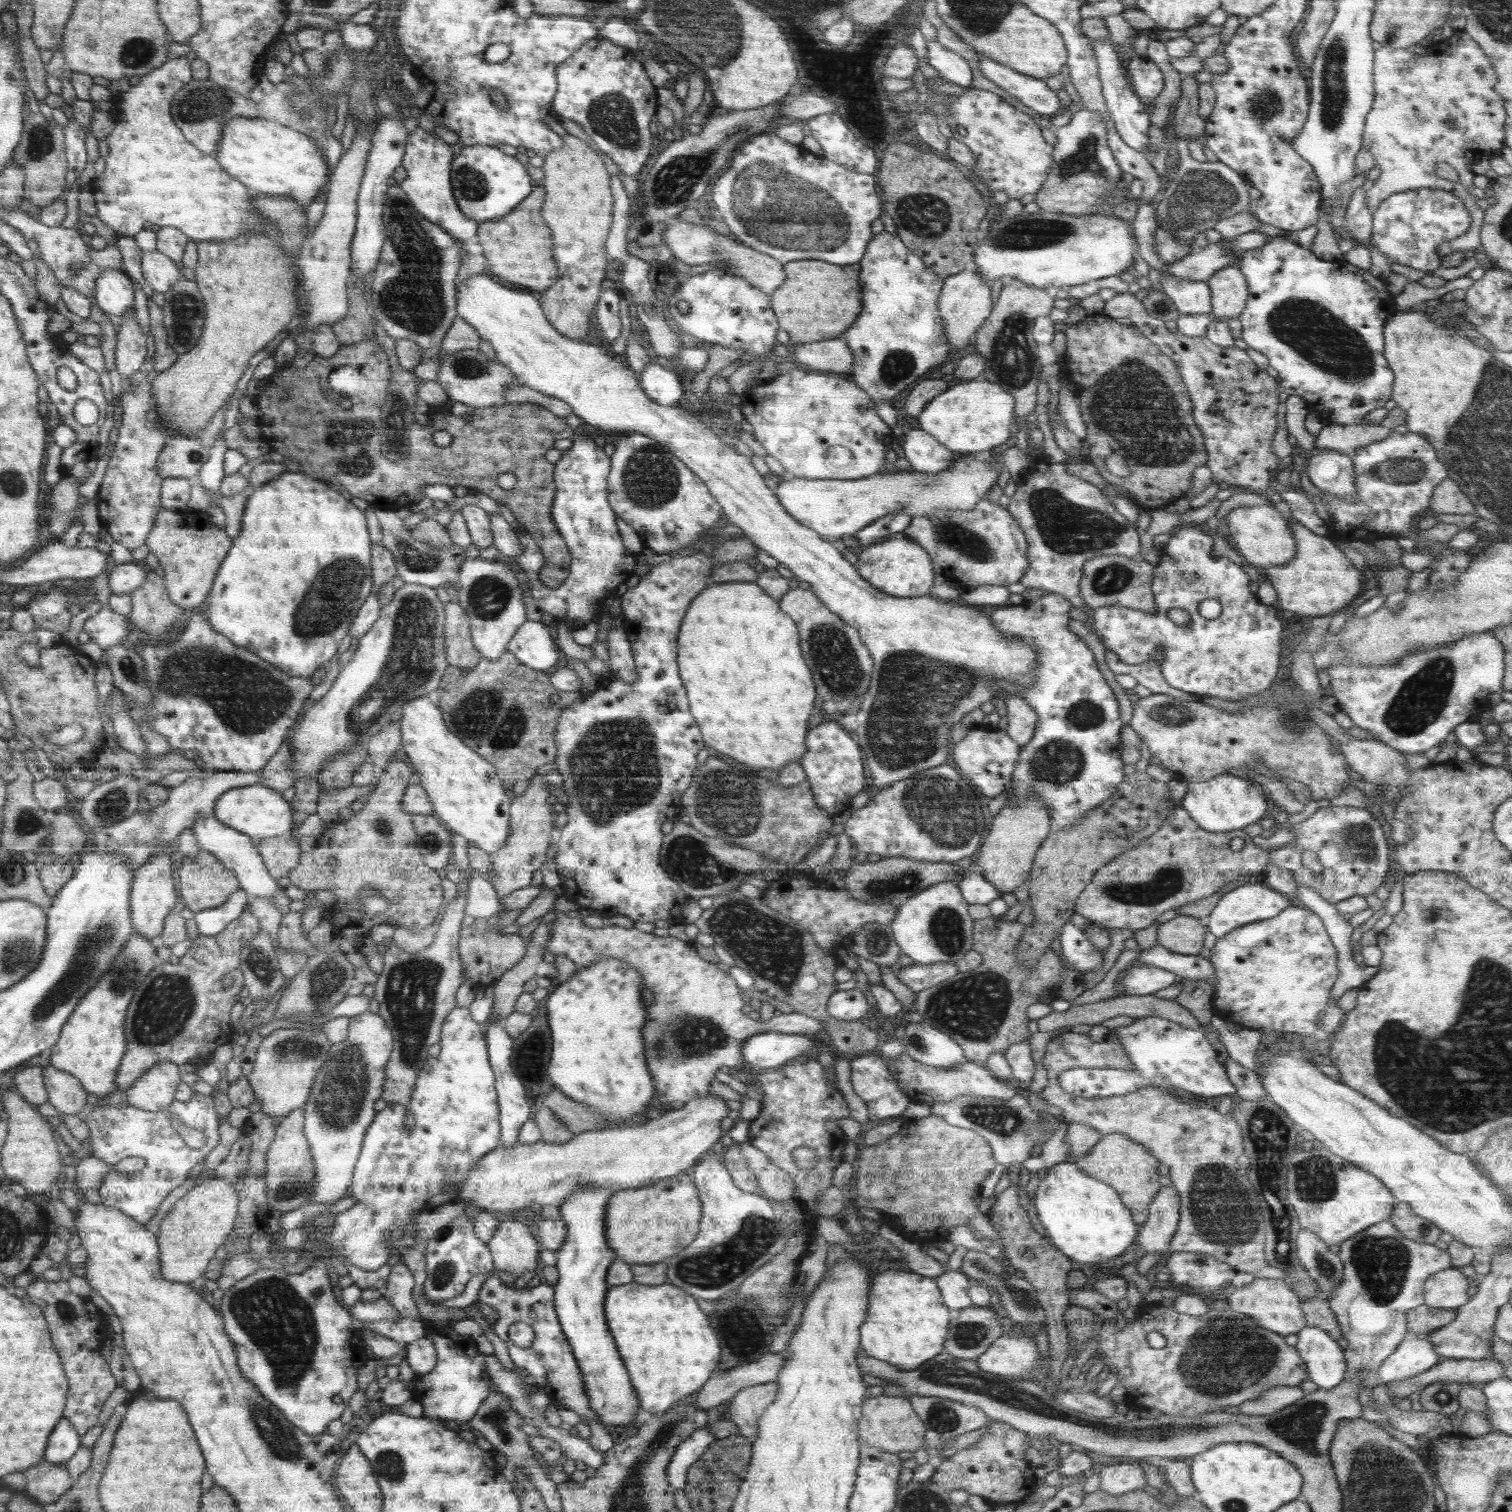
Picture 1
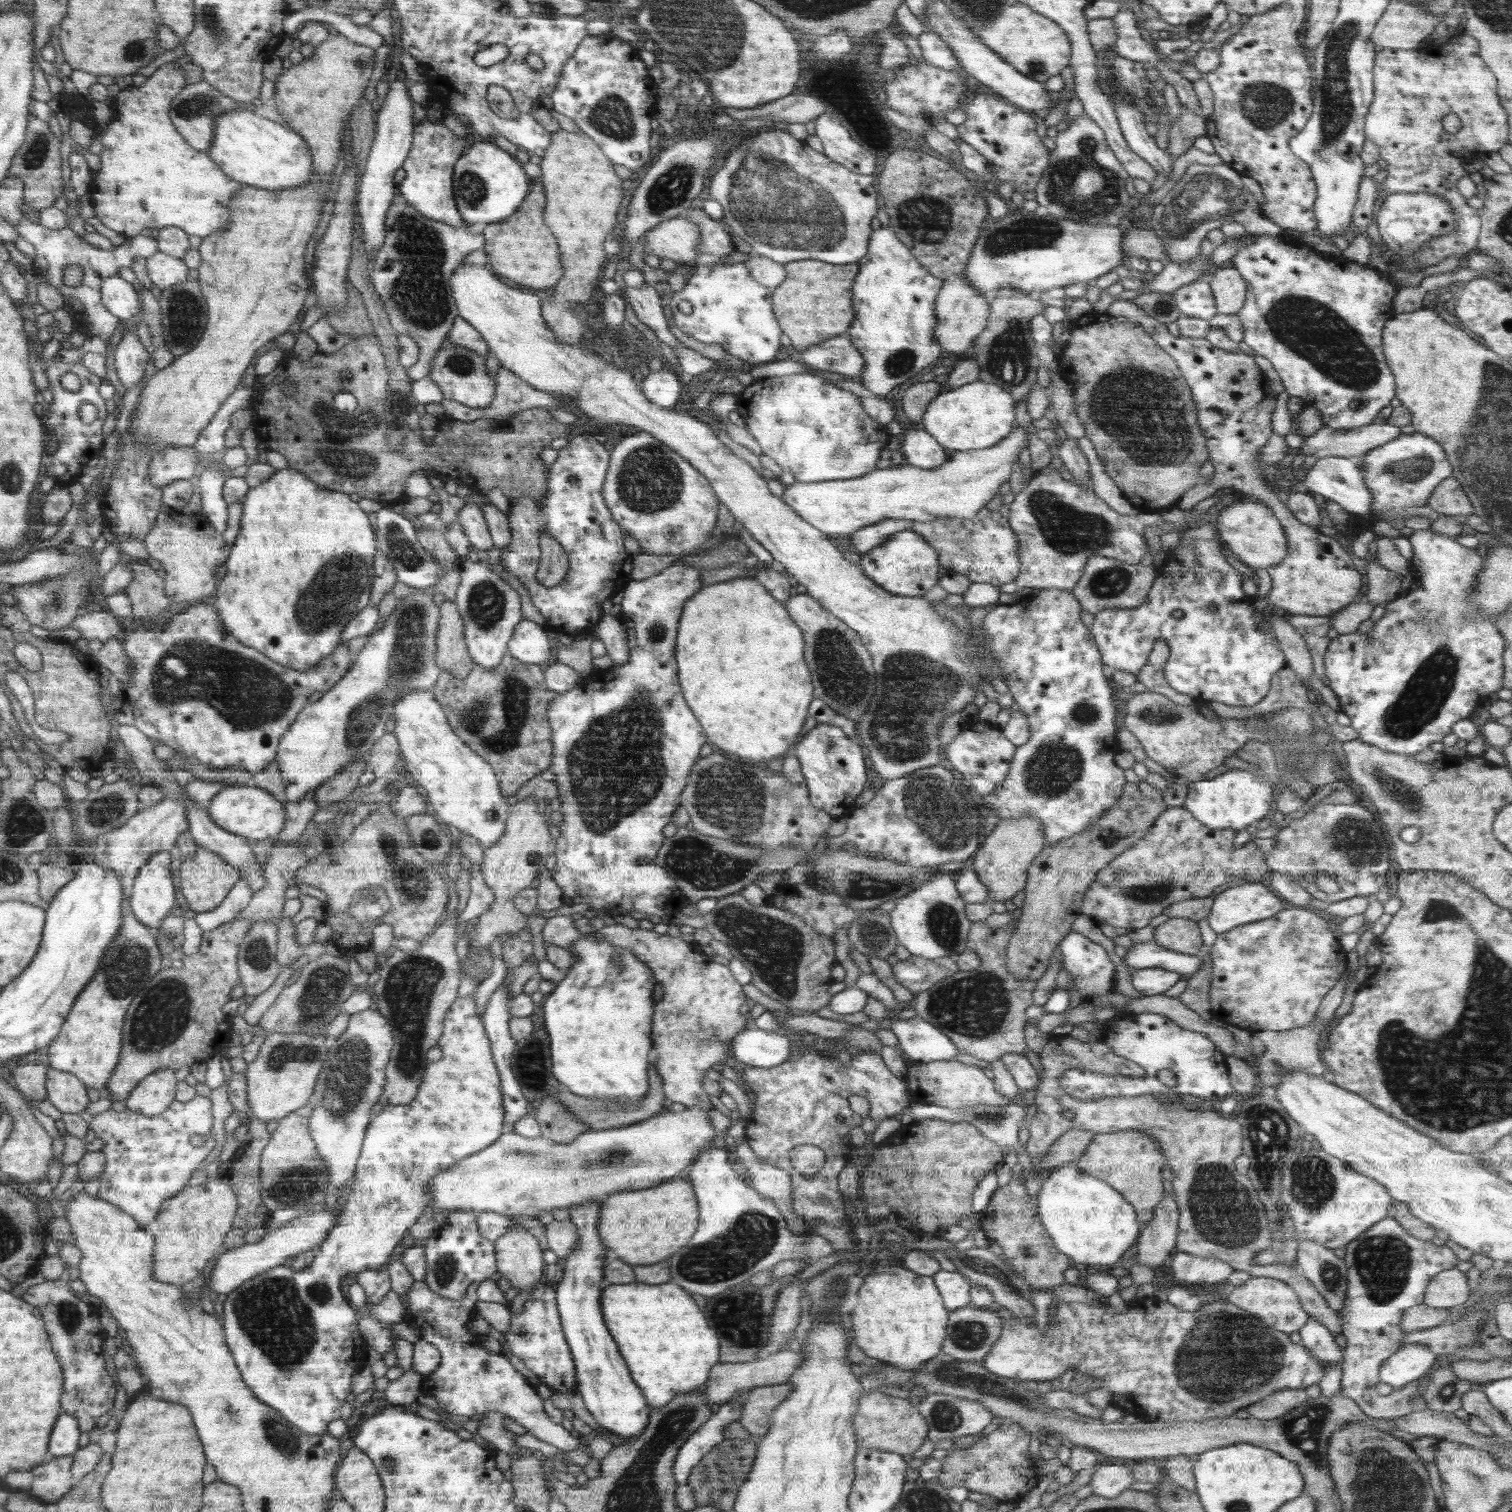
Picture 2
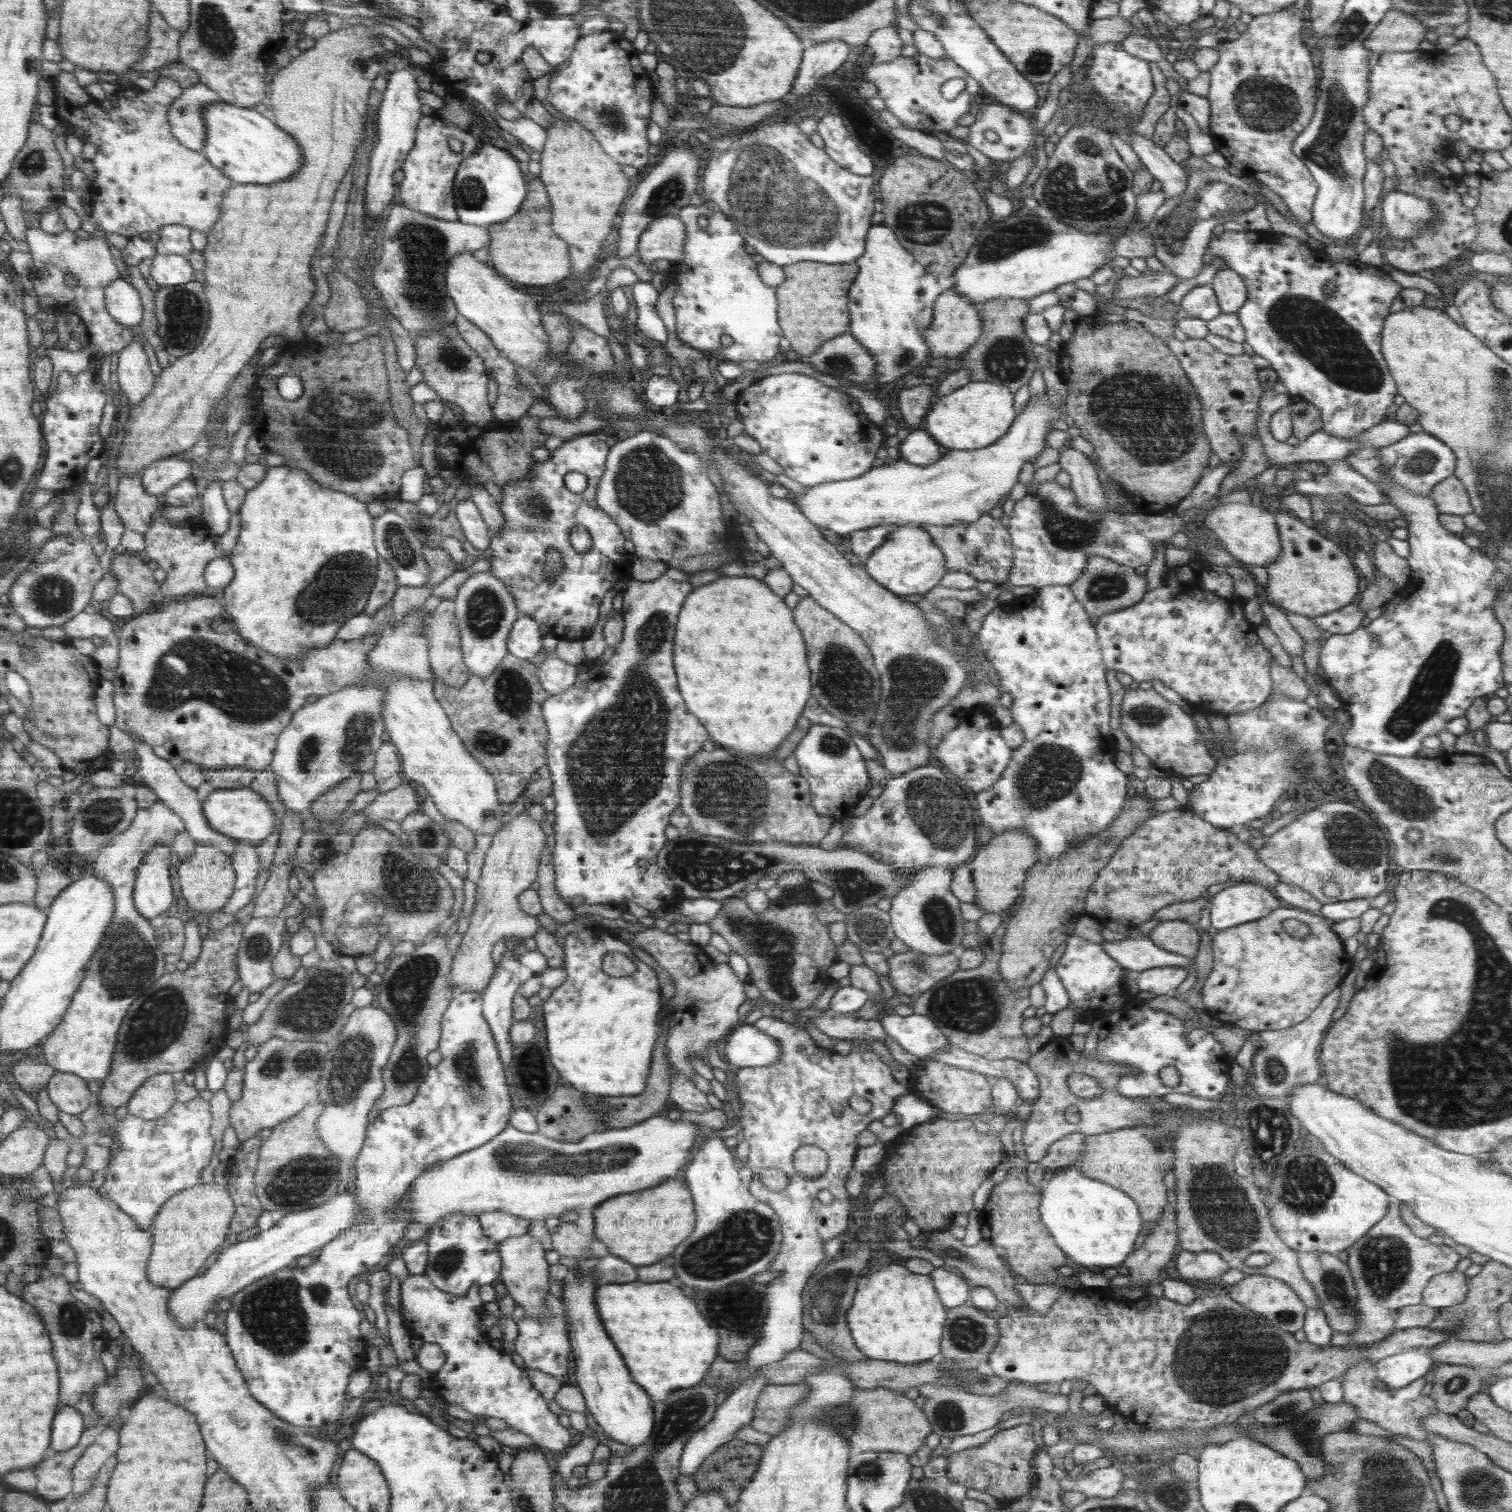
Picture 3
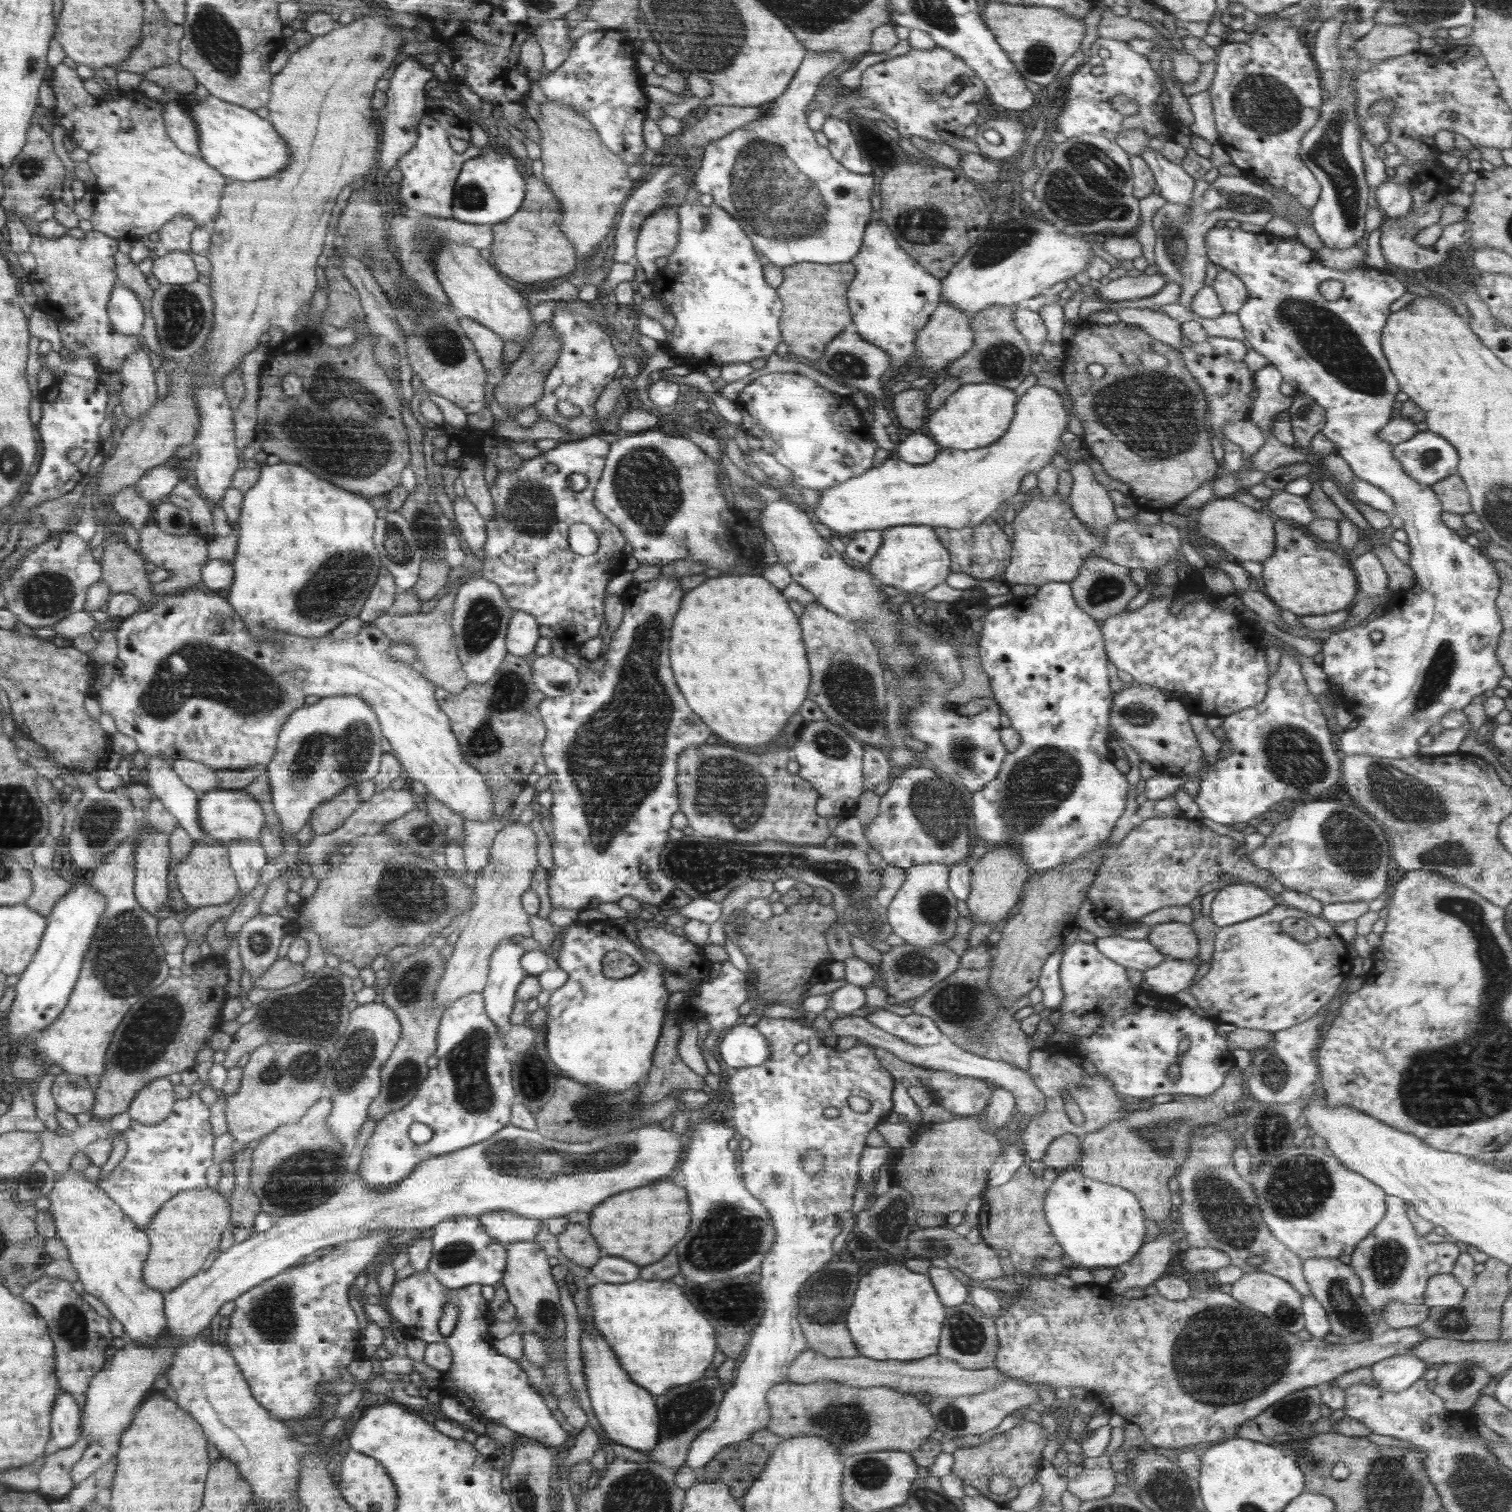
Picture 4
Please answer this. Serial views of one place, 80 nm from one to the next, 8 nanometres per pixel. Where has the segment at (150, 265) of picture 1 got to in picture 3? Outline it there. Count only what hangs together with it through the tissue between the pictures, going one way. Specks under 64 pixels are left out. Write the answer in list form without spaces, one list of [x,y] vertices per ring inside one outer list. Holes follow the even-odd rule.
[[[158,255],[152,258],[150,277],[160,287],[178,286],[193,282],[194,269],[186,256]]]

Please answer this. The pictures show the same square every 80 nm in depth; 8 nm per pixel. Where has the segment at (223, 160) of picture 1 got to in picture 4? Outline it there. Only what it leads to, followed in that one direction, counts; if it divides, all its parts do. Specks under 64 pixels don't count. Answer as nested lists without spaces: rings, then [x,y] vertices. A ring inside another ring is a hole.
[[[192,93],[182,95],[193,121],[197,123],[199,156],[232,181],[259,181],[280,172],[289,161],[289,145],[274,130],[269,119],[246,107],[210,95],[199,99]]]

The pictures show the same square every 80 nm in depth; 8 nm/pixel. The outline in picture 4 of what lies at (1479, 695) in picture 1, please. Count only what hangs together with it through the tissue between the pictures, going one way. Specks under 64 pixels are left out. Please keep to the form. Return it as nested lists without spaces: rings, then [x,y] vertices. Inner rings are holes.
[[[1212,227],[1206,238],[1204,238],[1207,258],[1212,261],[1214,265],[1220,270],[1228,270],[1232,272],[1242,283],[1245,284],[1248,298],[1243,308],[1238,310],[1237,316],[1241,322],[1242,328],[1245,332],[1245,339],[1250,342],[1250,348],[1256,352],[1263,354],[1276,370],[1282,374],[1282,380],[1284,383],[1289,384],[1296,393],[1304,393],[1311,396],[1322,408],[1326,409],[1328,419],[1321,430],[1322,434],[1325,434],[1336,445],[1338,454],[1346,460],[1350,465],[1352,472],[1362,480],[1369,482],[1370,484],[1381,488],[1387,495],[1391,496],[1394,503],[1394,512],[1402,519],[1402,529],[1407,532],[1408,542],[1410,542],[1410,560],[1408,566],[1413,570],[1415,574],[1415,586],[1414,591],[1409,592],[1395,591],[1389,600],[1383,605],[1385,613],[1375,620],[1370,621],[1366,626],[1356,625],[1350,629],[1344,629],[1337,633],[1332,633],[1327,640],[1323,642],[1321,646],[1321,652],[1318,657],[1318,662],[1326,673],[1326,678],[1330,684],[1329,690],[1332,693],[1336,693],[1340,698],[1340,702],[1347,706],[1352,712],[1352,715],[1358,721],[1358,727],[1353,730],[1346,729],[1340,736],[1341,746],[1340,749],[1347,756],[1354,755],[1373,755],[1374,757],[1383,757],[1390,759],[1407,758],[1418,754],[1419,745],[1418,738],[1428,734],[1428,730],[1433,726],[1436,727],[1440,724],[1440,719],[1444,718],[1448,714],[1449,710],[1461,710],[1470,701],[1479,694],[1492,690],[1499,686],[1500,679],[1505,676],[1504,669],[1501,662],[1496,656],[1496,647],[1499,643],[1499,636],[1503,629],[1501,623],[1501,616],[1498,614],[1497,599],[1500,587],[1502,586],[1502,579],[1493,565],[1492,560],[1488,555],[1482,553],[1479,548],[1471,546],[1466,540],[1456,533],[1456,531],[1446,527],[1441,518],[1441,502],[1437,497],[1437,494],[1431,489],[1431,487],[1416,482],[1410,478],[1409,474],[1402,468],[1400,461],[1395,459],[1392,449],[1393,444],[1383,441],[1377,434],[1379,430],[1390,422],[1392,419],[1392,408],[1394,408],[1394,401],[1396,400],[1396,394],[1400,392],[1398,384],[1396,384],[1396,378],[1392,376],[1390,372],[1387,358],[1383,354],[1381,345],[1382,329],[1386,324],[1386,319],[1390,317],[1390,305],[1407,291],[1407,287],[1399,282],[1389,272],[1383,272],[1383,270],[1376,270],[1374,268],[1360,268],[1354,269],[1354,271],[1338,271],[1332,268],[1328,268],[1318,261],[1316,257],[1317,252],[1315,250],[1308,249],[1305,245],[1300,243],[1300,240],[1294,238],[1282,238],[1277,237],[1269,232],[1261,230],[1254,230],[1248,227]],[[1327,280],[1337,280],[1344,284],[1344,291],[1342,296],[1336,300],[1336,302],[1328,302],[1326,298],[1321,296],[1318,291],[1318,287]],[[1379,630],[1384,634],[1382,640],[1375,641],[1370,639],[1370,632],[1376,632]]]

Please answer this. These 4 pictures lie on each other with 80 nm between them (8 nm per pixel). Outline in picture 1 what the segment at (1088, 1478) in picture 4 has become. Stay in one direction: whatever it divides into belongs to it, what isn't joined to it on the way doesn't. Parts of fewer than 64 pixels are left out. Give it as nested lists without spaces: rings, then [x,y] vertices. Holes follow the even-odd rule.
[[[1138,1461],[1106,1466],[1099,1471],[1099,1476],[1099,1489],[1108,1494],[1124,1494],[1131,1490],[1142,1489],[1147,1485],[1147,1479]]]

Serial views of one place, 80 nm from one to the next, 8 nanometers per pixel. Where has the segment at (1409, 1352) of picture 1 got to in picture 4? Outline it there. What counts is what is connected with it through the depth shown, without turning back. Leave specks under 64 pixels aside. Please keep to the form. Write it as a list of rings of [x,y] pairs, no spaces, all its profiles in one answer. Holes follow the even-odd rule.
[[[1409,1351],[1385,1358],[1369,1367],[1376,1382],[1374,1385],[1390,1392],[1406,1390],[1416,1380],[1422,1378],[1429,1368],[1423,1360],[1416,1358]]]

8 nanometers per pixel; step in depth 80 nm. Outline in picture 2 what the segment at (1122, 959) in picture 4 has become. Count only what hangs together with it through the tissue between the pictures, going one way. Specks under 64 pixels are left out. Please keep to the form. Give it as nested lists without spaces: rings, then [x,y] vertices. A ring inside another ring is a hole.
[[[1156,941],[1134,943],[1126,950],[1119,950],[1124,964],[1131,970],[1161,968],[1179,972],[1182,976],[1192,976],[1202,966],[1200,953],[1187,955],[1160,946]]]

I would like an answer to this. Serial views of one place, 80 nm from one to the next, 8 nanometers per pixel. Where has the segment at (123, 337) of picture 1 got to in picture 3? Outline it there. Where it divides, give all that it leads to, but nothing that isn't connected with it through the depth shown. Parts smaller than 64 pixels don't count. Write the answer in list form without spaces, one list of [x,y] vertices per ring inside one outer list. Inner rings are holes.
[[[132,342],[118,355],[118,384],[131,408],[136,408],[154,389],[148,357],[141,342]]]

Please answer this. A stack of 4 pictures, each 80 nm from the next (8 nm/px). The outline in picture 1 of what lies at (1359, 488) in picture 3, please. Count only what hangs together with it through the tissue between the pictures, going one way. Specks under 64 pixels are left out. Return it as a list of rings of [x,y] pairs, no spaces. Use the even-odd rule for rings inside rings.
[[[1330,448],[1310,450],[1307,474],[1314,486],[1344,500],[1357,500],[1355,470],[1351,455]]]

